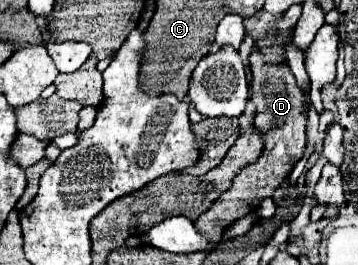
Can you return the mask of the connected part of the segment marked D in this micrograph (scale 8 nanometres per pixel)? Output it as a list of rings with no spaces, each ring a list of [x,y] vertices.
[[[255,53],[249,57],[251,63],[251,101],[257,109],[253,131],[261,133],[263,137],[263,153],[255,163],[249,163],[243,167],[231,187],[219,195],[219,199],[194,222],[195,229],[205,235],[211,243],[219,243],[223,231],[237,221],[239,217],[253,213],[263,199],[273,197],[273,193],[283,185],[285,177],[291,173],[293,165],[303,157],[305,153],[305,119],[307,109],[303,103],[303,93],[295,83],[293,73],[287,65],[269,65],[261,53]]]

